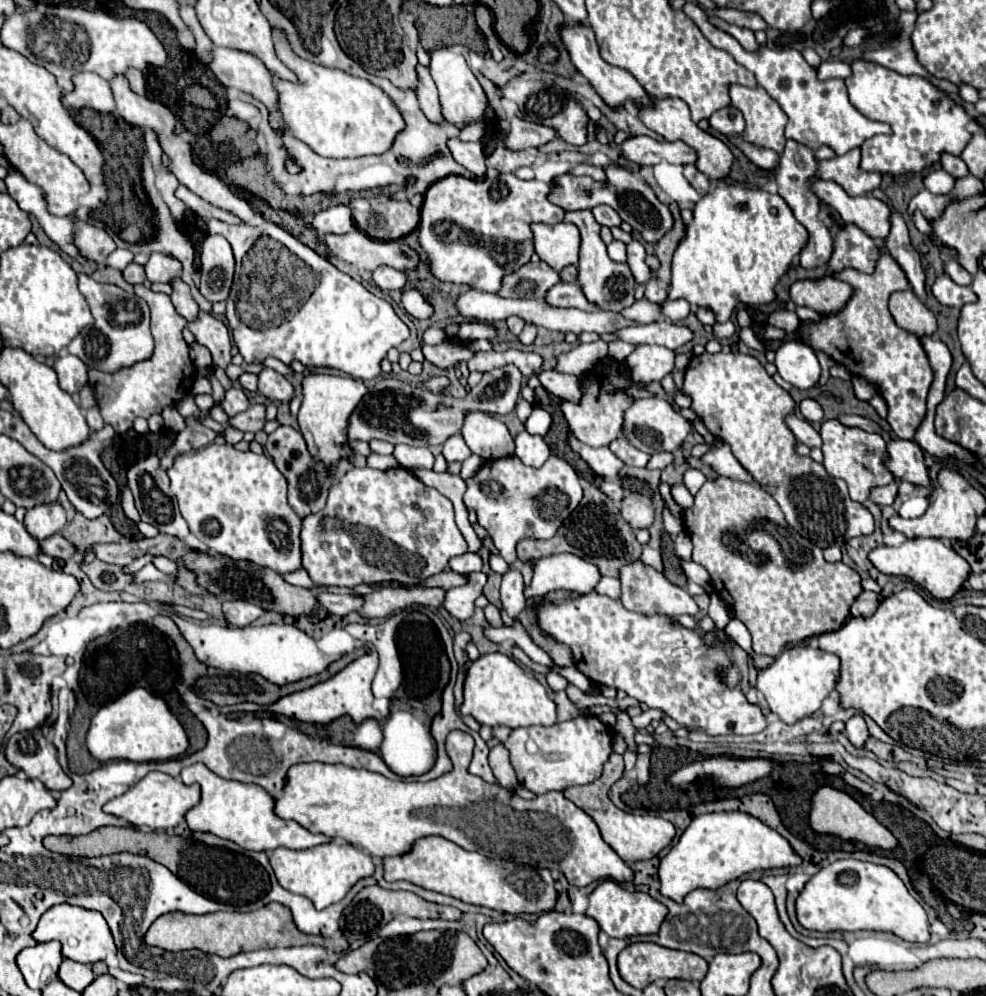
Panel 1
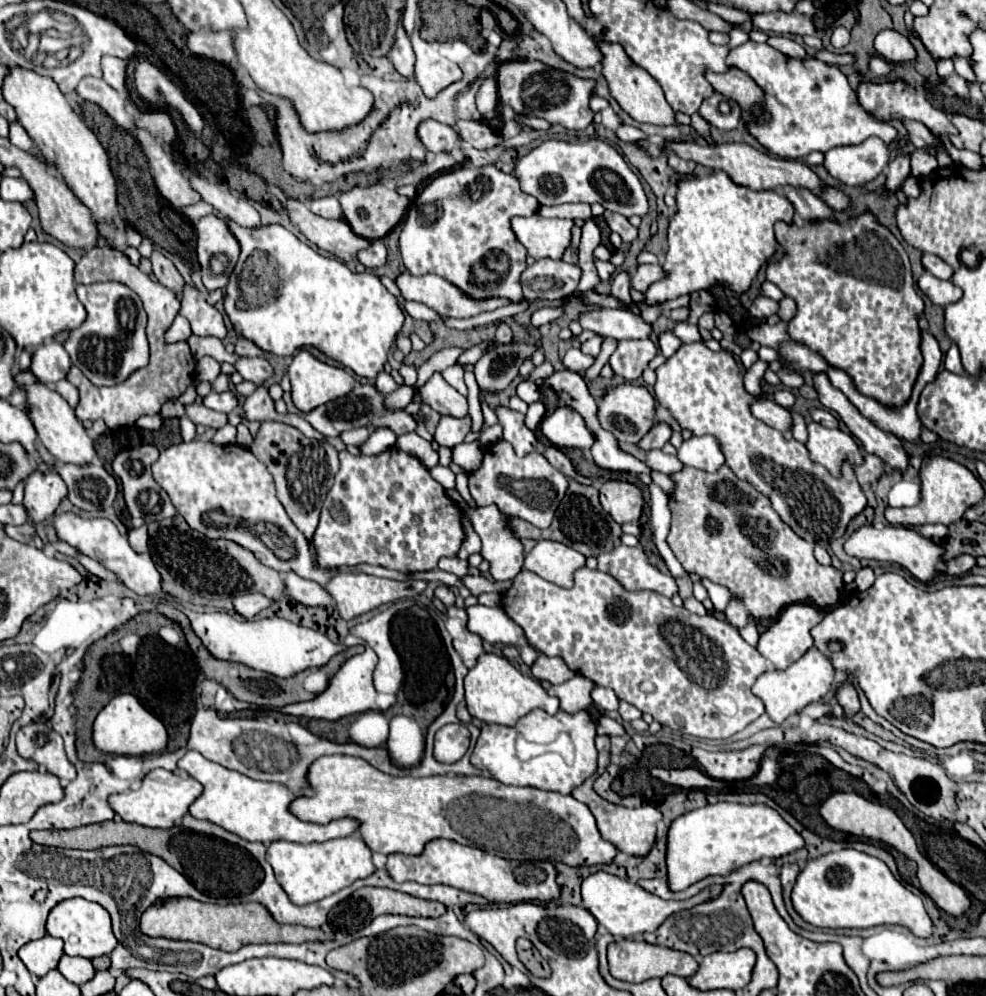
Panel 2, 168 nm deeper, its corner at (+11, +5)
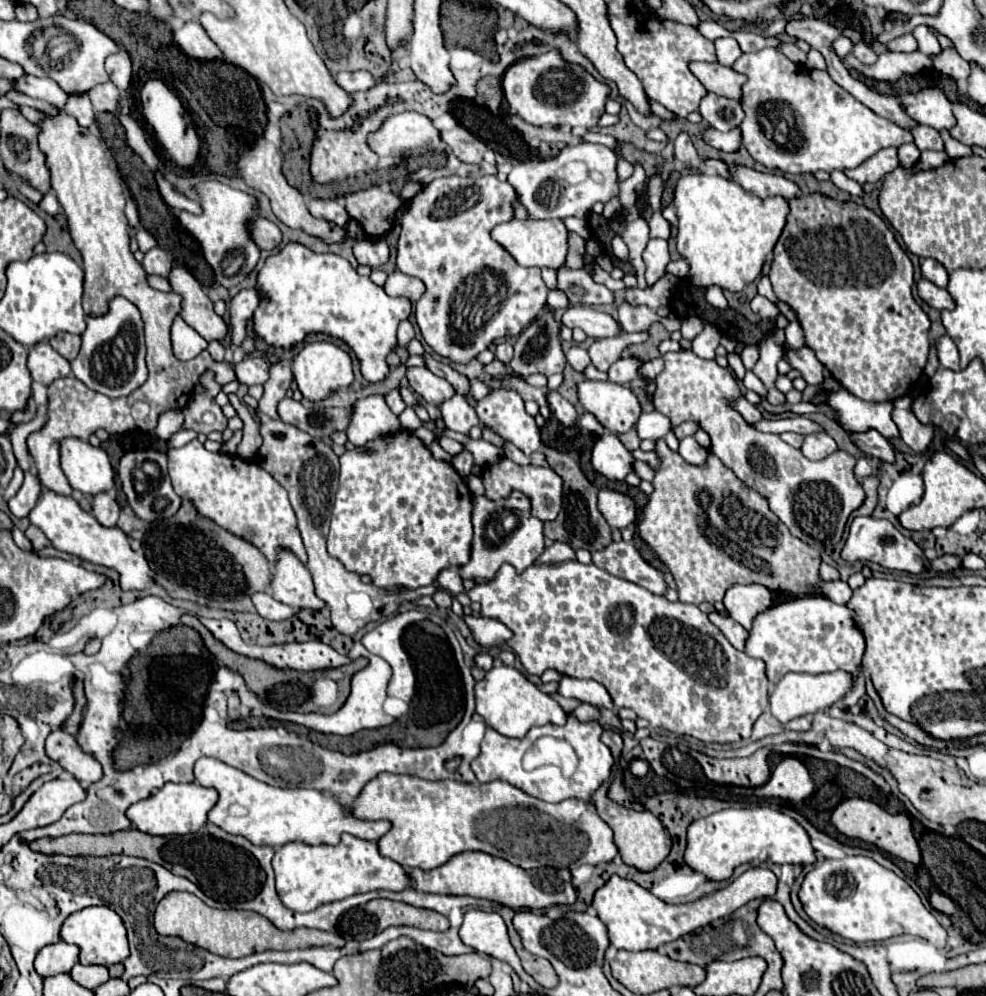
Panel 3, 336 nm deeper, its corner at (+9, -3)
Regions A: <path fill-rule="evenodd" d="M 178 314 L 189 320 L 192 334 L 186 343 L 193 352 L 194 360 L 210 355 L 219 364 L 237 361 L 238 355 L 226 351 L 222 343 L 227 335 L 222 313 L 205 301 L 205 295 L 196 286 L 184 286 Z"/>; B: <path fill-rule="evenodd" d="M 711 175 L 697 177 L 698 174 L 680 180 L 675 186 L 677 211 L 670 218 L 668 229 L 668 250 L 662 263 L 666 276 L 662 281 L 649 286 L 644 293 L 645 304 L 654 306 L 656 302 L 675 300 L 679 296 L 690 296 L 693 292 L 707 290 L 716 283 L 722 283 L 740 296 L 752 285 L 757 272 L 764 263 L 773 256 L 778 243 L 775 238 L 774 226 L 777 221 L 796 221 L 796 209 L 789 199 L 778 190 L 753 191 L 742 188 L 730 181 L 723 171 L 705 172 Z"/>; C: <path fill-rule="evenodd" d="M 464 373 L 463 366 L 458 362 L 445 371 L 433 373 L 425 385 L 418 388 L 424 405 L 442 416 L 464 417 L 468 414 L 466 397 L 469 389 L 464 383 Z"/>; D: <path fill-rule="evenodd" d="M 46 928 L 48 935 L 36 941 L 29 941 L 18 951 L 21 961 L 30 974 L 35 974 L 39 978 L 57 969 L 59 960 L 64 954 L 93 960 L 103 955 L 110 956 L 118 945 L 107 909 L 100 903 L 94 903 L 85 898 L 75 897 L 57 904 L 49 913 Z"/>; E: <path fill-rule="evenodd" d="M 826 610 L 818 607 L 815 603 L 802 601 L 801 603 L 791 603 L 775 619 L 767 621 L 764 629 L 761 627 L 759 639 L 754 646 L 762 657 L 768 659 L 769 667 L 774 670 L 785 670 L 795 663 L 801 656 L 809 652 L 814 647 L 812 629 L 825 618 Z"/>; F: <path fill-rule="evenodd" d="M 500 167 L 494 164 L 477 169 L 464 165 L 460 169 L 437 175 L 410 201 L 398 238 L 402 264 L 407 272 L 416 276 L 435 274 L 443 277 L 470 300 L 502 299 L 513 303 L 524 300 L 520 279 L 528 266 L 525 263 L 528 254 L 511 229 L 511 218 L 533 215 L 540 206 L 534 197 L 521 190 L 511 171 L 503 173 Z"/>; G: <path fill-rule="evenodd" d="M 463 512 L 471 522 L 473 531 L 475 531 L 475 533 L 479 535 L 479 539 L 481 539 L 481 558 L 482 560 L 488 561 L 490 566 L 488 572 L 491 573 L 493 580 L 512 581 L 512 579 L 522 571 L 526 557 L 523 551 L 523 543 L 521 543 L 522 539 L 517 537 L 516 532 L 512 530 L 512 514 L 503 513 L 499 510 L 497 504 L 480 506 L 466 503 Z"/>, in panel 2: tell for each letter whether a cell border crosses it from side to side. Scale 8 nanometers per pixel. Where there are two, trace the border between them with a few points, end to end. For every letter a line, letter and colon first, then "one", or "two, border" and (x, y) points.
A: two, border (192, 334), (217, 336), (221, 340)
B: one
C: two, border (441, 372), (442, 376), (465, 397)
D: two, border (48, 935), (58, 937), (63, 942), (64, 953)
E: one
F: one
G: one

